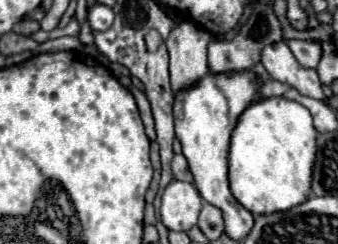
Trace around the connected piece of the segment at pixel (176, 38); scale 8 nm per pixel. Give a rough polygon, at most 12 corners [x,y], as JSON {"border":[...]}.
{"border":[[181,22],[167,38],[171,88],[189,90],[207,68],[211,34]]}

